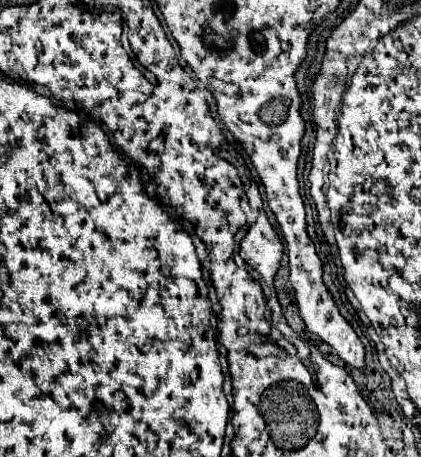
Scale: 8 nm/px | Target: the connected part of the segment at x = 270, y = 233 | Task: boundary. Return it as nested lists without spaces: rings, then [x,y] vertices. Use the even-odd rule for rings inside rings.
[[[260,215],[258,221],[250,225],[240,243],[239,255],[252,269],[258,271],[268,287],[274,285],[274,275],[280,269],[284,245],[266,215]]]

